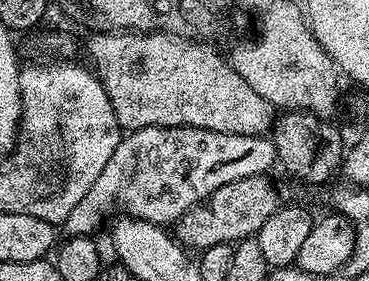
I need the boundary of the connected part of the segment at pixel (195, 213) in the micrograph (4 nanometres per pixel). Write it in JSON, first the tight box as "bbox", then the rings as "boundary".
{"bbox":[174,176,281,251],"boundary":[[[271,176],[243,177],[234,179],[234,183],[226,183],[218,187],[205,201],[199,201],[190,211],[181,215],[174,226],[174,236],[185,249],[203,251],[218,243],[232,245],[249,240],[281,208],[280,193],[271,181]]]}

